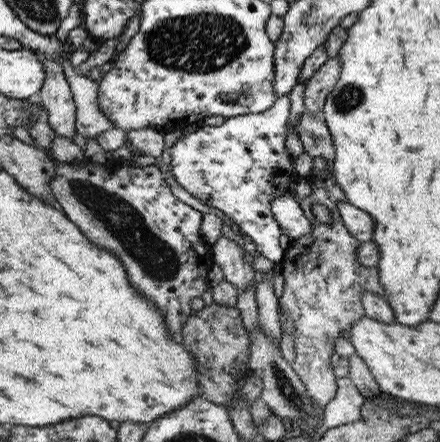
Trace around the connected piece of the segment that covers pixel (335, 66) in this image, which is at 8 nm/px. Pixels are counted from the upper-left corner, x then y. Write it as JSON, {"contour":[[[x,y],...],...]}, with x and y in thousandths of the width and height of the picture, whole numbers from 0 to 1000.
{"contour":[[[750,129],[705,174],[705,181],[693,190],[691,253],[725,258],[732,253],[745,213],[768,190],[773,163],[777,163],[773,129]]]}

